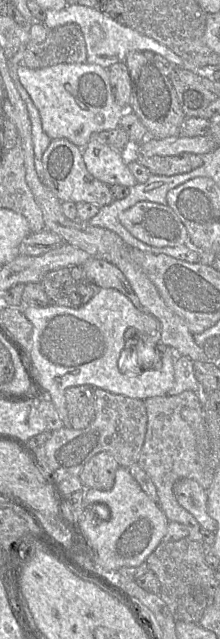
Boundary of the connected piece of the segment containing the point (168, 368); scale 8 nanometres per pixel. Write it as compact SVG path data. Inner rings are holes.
M101 288L91 299L89 302L87 302L84 306L79 308L70 308L70 307L64 307L64 306L58 306L58 305L49 305L44 308L34 307L34 306L23 306L22 312L24 316L32 323L33 325L33 333L32 333L32 346L31 346L31 365L34 369L34 374L38 378L40 384L48 393L49 399L54 404L60 418L64 422L65 427L71 427L70 421L69 421L69 415L66 408L66 400L65 400L65 391L67 388L72 386L81 386L81 385L90 385L94 388L101 388L103 390L106 390L113 394L119 394L124 395L129 398L139 399L139 400L145 400L147 398L155 397L155 396L166 396L168 394L168 391L174 386L174 362L179 357L179 355L176 353L175 349L172 347L166 346L164 344L159 345L159 352L163 352L161 360L160 360L160 368L159 369L144 369L141 366L133 366L133 367L127 367L126 368L126 361L127 356L125 357L125 365L122 365L122 368L119 366L119 359L121 357L121 354L126 346L126 341L134 337L135 335L140 334L155 334L157 331L159 331L159 321L152 315L148 313L143 313L140 310L138 310L131 300L119 292L116 289L110 289L110 288Z

